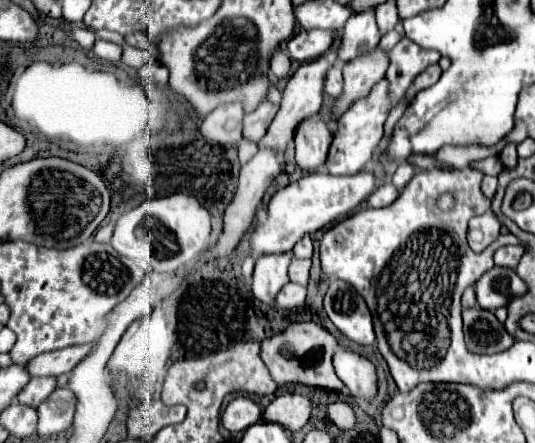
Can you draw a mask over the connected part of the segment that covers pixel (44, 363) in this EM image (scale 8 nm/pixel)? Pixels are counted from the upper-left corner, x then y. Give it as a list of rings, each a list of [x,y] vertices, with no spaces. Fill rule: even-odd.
[[[92,345],[66,347],[60,351],[42,353],[26,363],[26,371],[30,377],[58,377],[62,373],[70,373],[72,367],[84,359],[92,351]]]

